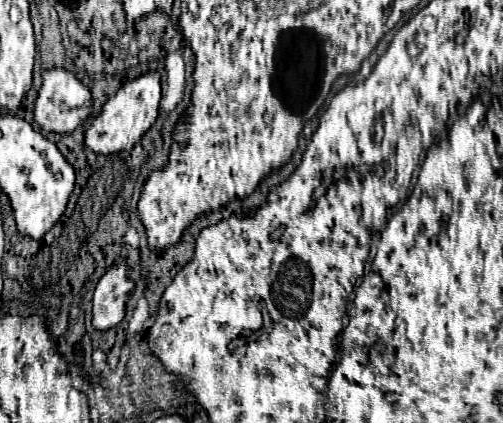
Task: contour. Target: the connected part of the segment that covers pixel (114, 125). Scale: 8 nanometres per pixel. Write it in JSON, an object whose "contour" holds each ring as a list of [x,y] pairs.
{"contour":[[[146,72],[138,76],[136,80],[124,84],[116,96],[112,96],[98,118],[92,120],[92,126],[86,130],[86,144],[96,154],[114,154],[120,150],[132,150],[134,144],[150,130],[150,126],[158,118],[160,110],[160,98],[162,98],[162,86],[160,86],[160,74],[158,72]]]}

